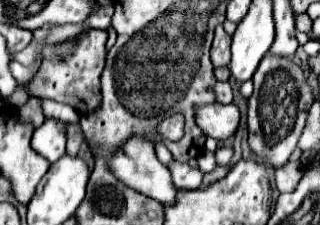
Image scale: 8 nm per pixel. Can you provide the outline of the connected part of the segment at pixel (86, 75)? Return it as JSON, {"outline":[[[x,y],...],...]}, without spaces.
{"outline":[[[98,29],[80,33],[78,43],[68,55],[58,55],[56,45],[46,45],[42,51],[42,65],[32,79],[30,93],[40,99],[52,99],[58,103],[66,103],[82,115],[98,109],[102,101],[100,73],[104,69],[104,59],[106,59],[106,39],[108,39],[108,33],[98,31]]]}

